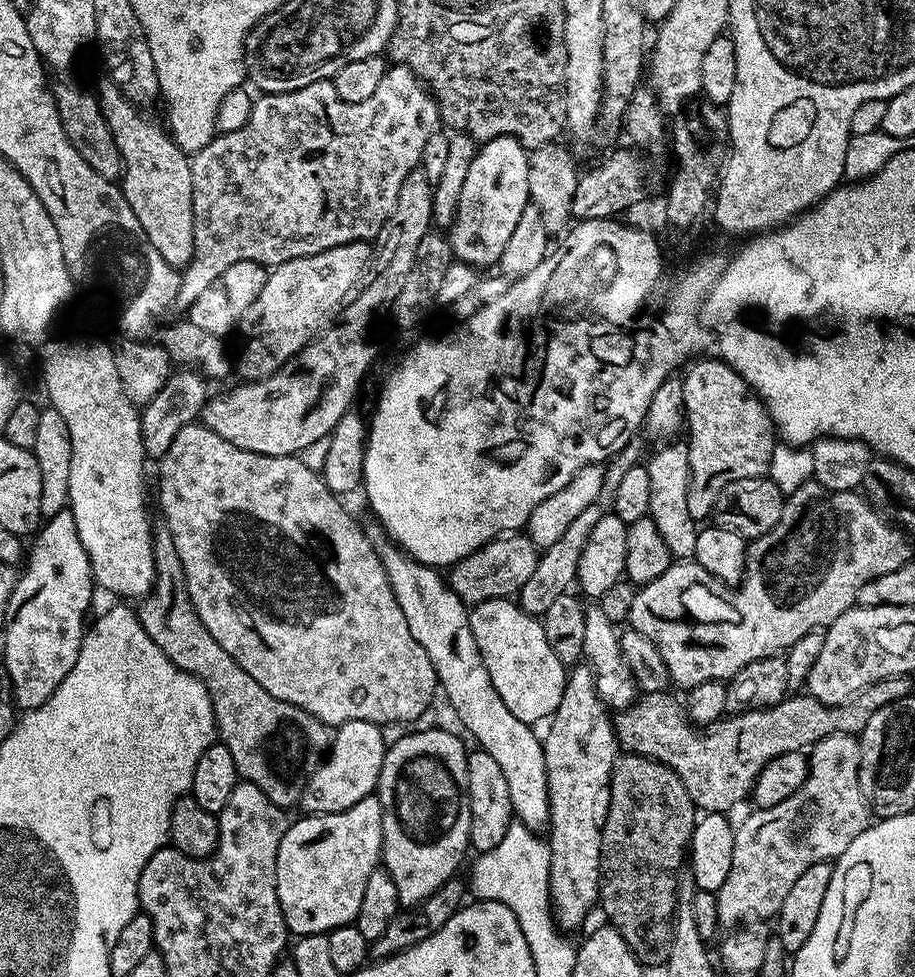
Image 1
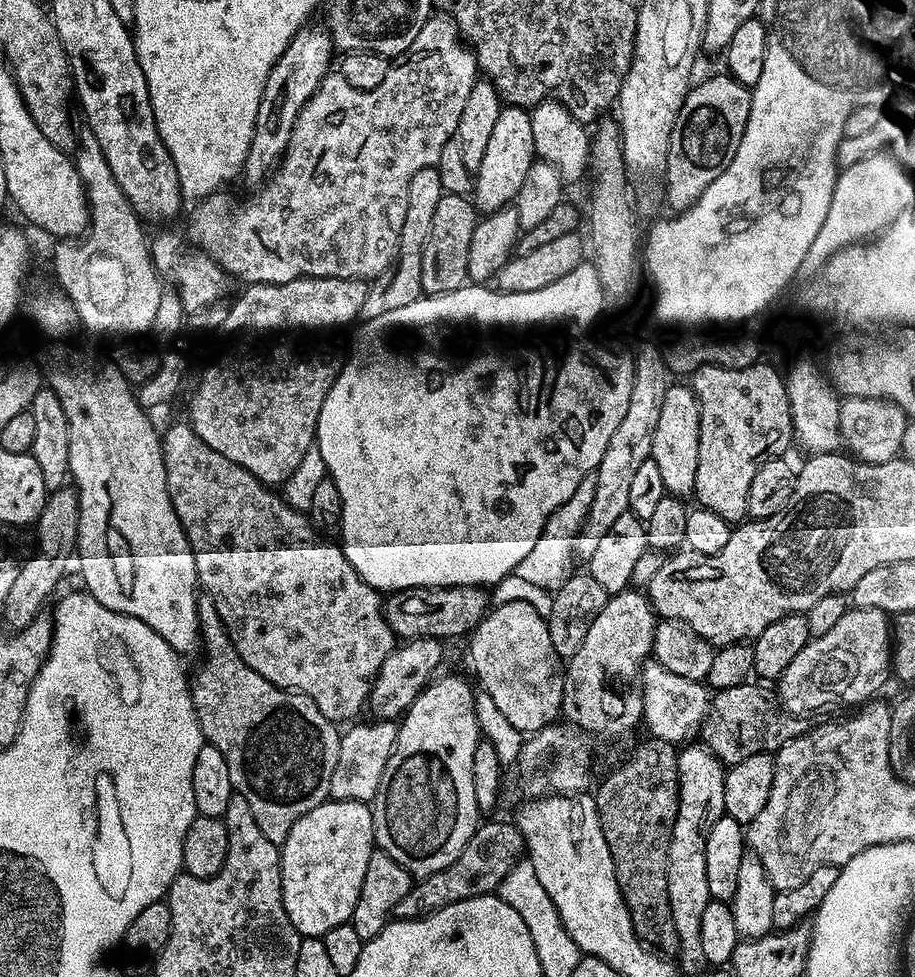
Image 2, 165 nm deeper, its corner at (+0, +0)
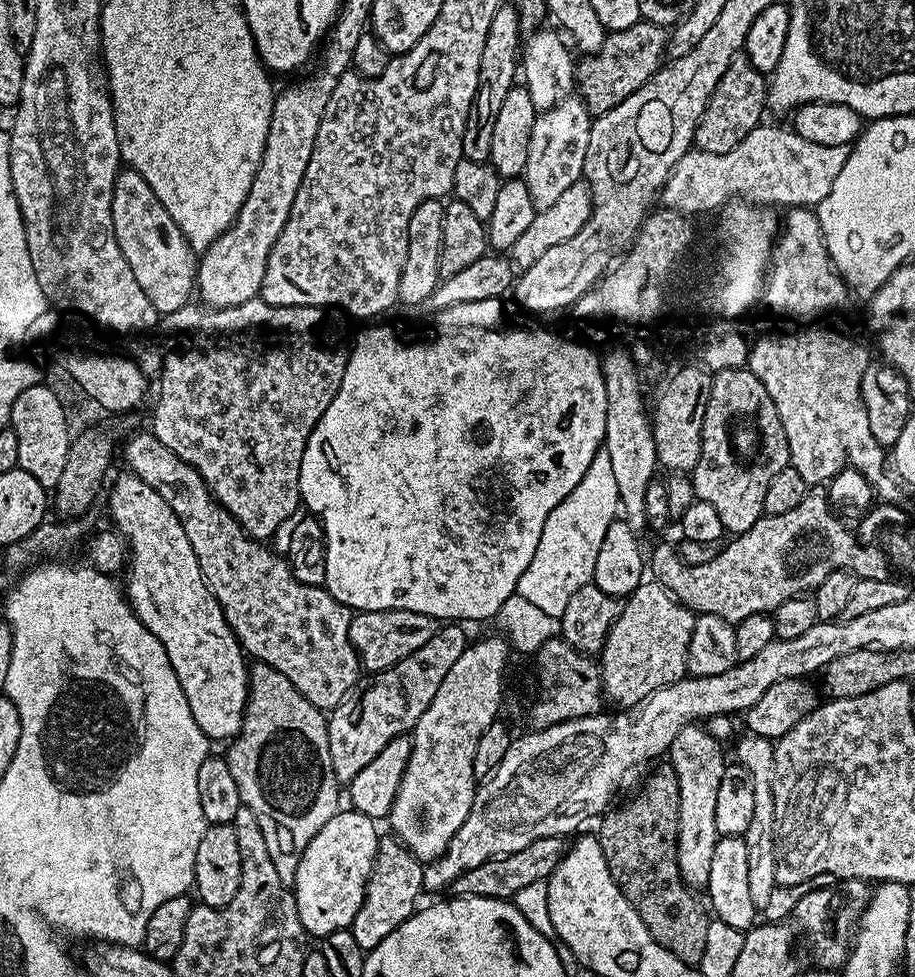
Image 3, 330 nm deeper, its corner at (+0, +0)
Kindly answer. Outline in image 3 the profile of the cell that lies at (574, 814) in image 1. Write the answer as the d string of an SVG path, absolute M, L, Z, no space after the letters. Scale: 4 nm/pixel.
M642 582L623 601L618 618L608 632L604 648L598 654L600 678L604 681L603 695L620 704L616 706L627 710L641 704L650 694L654 694L654 690L684 679L688 672L688 647L695 625L696 616L692 609L684 607L668 589L655 582Z

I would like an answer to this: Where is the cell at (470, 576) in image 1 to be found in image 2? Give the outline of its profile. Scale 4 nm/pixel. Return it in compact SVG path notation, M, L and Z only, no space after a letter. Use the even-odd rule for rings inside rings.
M474 588L409 590L393 592L383 601L384 621L393 637L401 641L439 640L449 642L455 636L467 637L476 629L489 611L485 589ZM401 636L401 637L400 637Z

